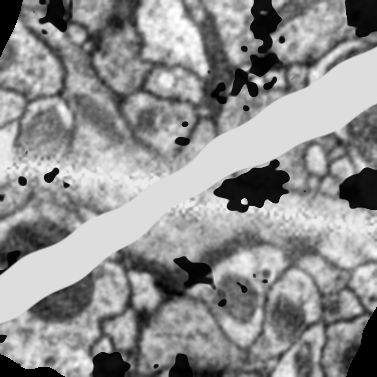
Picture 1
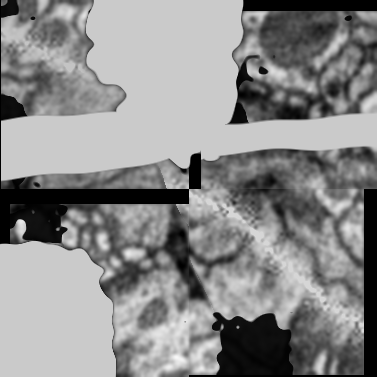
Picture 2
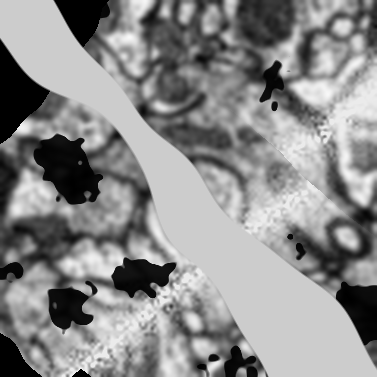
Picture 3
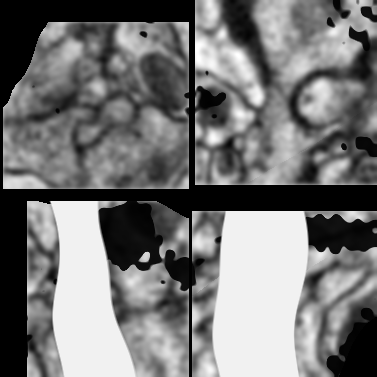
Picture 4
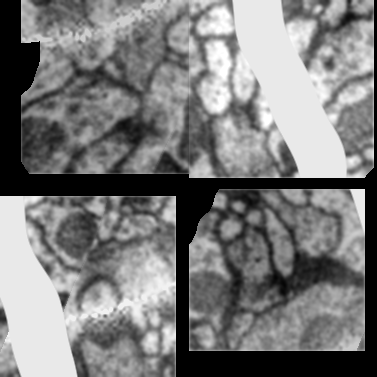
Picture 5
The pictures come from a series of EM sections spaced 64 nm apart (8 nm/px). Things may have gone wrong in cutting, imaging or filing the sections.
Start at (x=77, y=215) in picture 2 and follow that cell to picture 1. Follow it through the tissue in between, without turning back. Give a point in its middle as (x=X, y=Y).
(x=329, y=185)

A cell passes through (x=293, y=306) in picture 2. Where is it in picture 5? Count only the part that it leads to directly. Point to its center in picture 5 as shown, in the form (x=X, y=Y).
(x=213, y=92)

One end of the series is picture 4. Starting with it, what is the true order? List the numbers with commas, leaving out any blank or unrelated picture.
4, 5, 3, 1, 2

